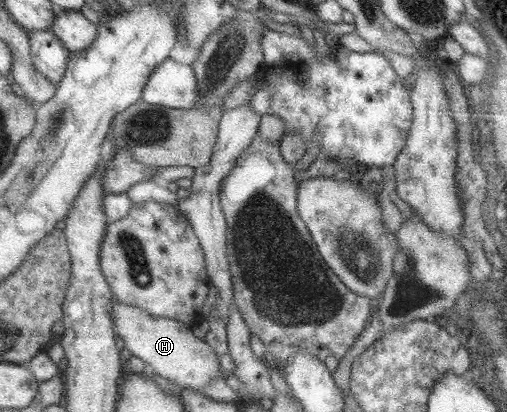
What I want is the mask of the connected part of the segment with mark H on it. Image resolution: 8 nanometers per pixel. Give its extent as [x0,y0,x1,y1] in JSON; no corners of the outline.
[113,298,226,392]

